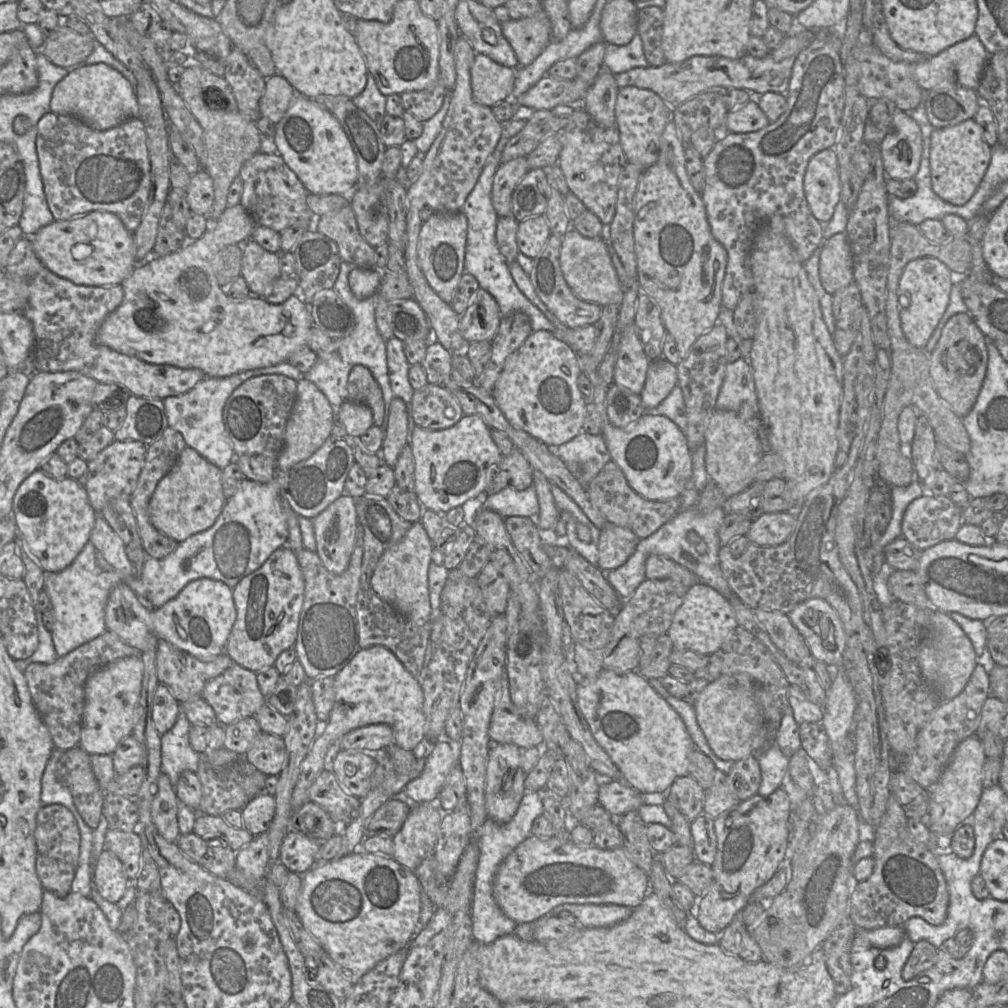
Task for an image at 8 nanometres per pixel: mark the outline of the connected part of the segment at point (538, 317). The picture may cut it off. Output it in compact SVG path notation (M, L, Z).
M500 138L494 151L487 159L483 170L466 198L461 211L467 218L468 229L464 256L464 273L474 276L479 286L496 300L501 316L505 317L514 312L523 312L529 319L532 331L546 330L555 332L555 327L544 314L535 307L518 289L514 282L504 256L500 253L496 242L496 223L498 216L491 201L493 178L501 163L501 154L509 139Z

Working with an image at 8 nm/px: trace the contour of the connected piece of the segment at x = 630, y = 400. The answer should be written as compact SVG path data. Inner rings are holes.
M616 383L609 385L606 403L609 420L618 428L630 427L645 412L641 395Z

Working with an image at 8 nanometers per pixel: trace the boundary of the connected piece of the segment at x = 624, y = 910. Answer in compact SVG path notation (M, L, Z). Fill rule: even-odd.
M565 903L553 908L550 914L559 916L563 911L571 912L580 926L584 928L601 928L614 926L627 918L633 908L616 904L574 904Z

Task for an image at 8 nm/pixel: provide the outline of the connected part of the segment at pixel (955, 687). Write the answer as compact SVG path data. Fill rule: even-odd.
M933 609L931 613L931 630L929 636L919 647L918 664L924 679L937 692L942 701L951 700L963 691L978 662L982 661L976 656L972 642L962 628L948 614Z

